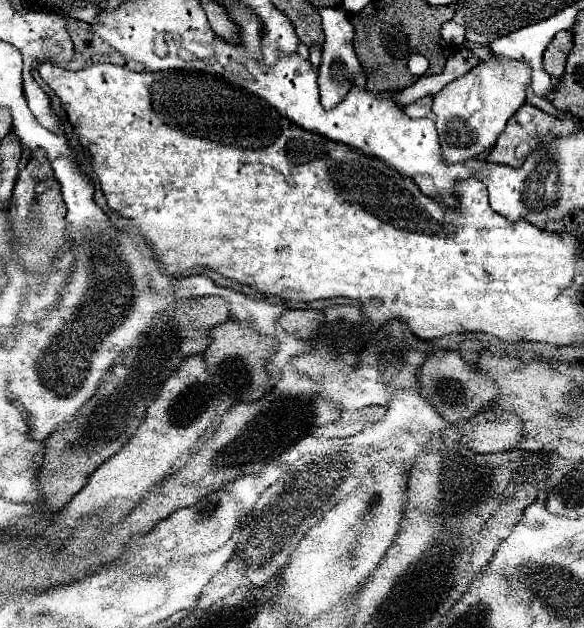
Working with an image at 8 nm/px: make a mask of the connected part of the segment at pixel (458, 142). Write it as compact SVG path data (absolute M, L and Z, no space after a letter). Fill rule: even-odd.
M493 56L491 60L477 64L465 76L453 80L439 94L435 94L433 112L437 116L437 132L443 146L443 160L447 164L475 158L495 144L509 118L526 101L529 74L531 70L525 66L525 62Z

